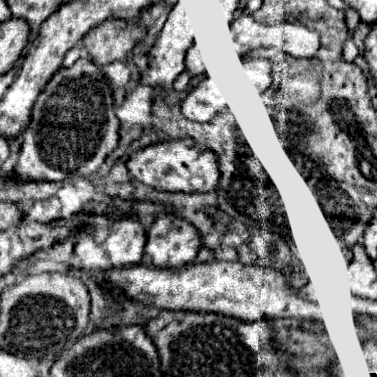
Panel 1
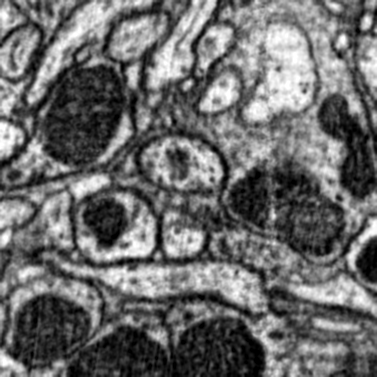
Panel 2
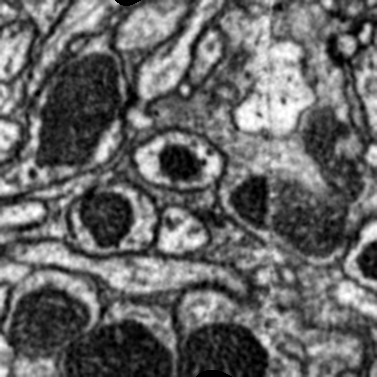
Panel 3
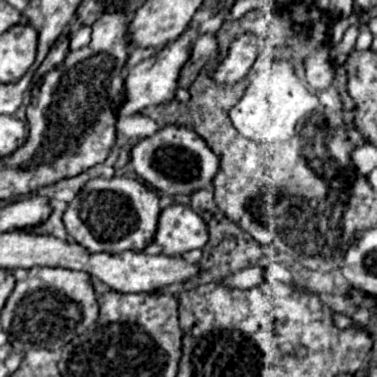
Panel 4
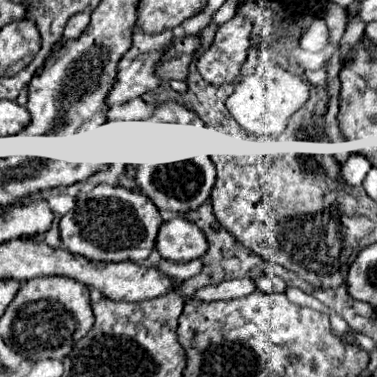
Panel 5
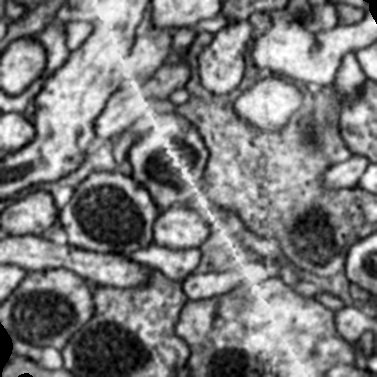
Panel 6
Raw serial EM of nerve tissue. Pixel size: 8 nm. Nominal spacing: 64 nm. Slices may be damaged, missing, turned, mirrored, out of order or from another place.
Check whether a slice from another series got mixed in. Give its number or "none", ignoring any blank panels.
none

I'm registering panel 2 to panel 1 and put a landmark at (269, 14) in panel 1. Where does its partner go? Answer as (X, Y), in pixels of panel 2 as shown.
(251, 12)

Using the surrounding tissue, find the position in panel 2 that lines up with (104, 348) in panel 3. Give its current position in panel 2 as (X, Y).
(102, 353)

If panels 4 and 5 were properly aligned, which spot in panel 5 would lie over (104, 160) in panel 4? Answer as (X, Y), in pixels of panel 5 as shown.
(110, 175)

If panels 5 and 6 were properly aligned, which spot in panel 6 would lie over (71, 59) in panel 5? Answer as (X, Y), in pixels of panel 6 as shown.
(75, 73)

